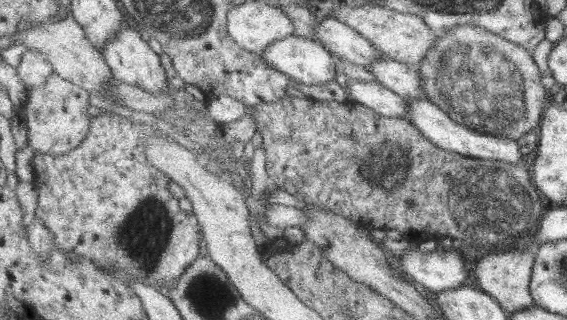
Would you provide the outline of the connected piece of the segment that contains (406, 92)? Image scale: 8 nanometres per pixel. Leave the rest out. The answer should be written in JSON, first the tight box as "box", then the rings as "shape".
{"box":[365,57,428,100],"shape":[[[382,57],[365,68],[375,80],[385,88],[393,90],[405,99],[428,100],[423,80],[417,66],[394,61],[390,57]]]}

